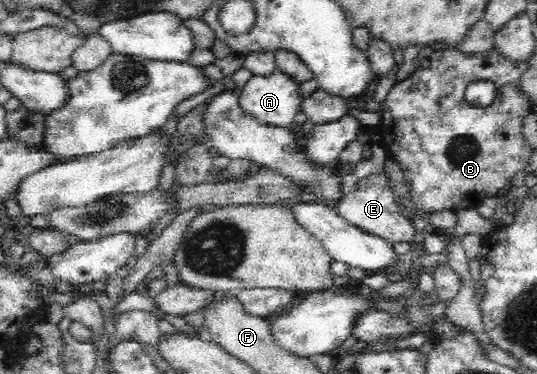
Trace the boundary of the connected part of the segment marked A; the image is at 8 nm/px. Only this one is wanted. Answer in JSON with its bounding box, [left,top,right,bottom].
[239,69,305,128]

